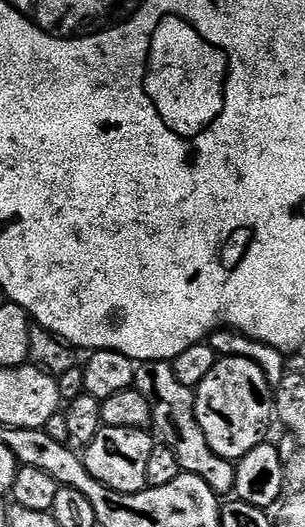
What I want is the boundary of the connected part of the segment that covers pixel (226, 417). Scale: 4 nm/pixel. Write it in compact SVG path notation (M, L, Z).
M219 356L216 367L208 371L207 378L197 386L194 396L197 422L216 455L237 461L252 448L267 442L275 414L273 390L265 371L252 358Z

